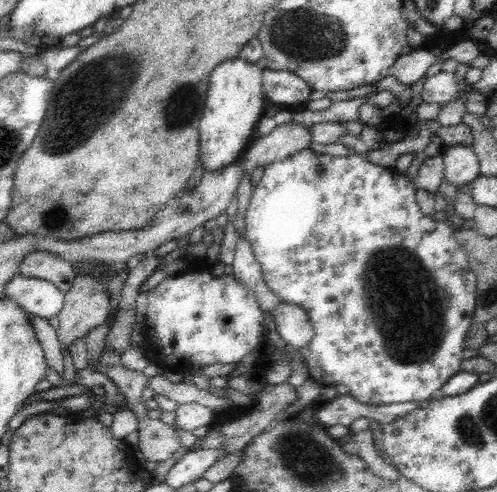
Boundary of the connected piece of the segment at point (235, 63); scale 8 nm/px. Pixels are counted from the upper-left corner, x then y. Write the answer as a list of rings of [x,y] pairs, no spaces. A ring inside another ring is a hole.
[[[230,58],[224,64],[218,64],[210,74],[210,88],[208,100],[205,102],[204,112],[201,116],[200,156],[204,172],[216,172],[235,163],[245,152],[253,135],[262,112],[265,91],[263,87],[263,70],[258,69],[254,63],[244,61],[242,58]]]

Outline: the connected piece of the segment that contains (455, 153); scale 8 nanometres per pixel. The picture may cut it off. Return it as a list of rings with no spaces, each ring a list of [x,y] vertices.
[[[456,145],[444,148],[444,178],[456,188],[463,187],[480,176],[479,158],[473,147]]]

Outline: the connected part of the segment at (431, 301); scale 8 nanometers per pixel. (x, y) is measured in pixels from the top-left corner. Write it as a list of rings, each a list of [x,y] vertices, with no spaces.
[[[304,148],[284,160],[266,164],[260,182],[253,192],[245,216],[245,238],[250,241],[256,260],[261,264],[262,275],[268,287],[281,303],[300,306],[309,316],[314,328],[312,342],[308,343],[308,373],[323,386],[342,384],[349,394],[362,404],[382,406],[398,402],[429,400],[454,374],[461,372],[466,334],[474,320],[476,310],[477,276],[471,271],[466,252],[447,221],[434,221],[424,215],[416,201],[416,186],[402,172],[372,164],[362,153],[348,155],[316,155]]]

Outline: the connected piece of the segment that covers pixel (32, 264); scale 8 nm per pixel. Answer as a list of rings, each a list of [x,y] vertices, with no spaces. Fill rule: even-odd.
[[[30,252],[20,260],[17,270],[22,276],[48,280],[64,293],[72,288],[76,277],[74,263],[50,252]]]

